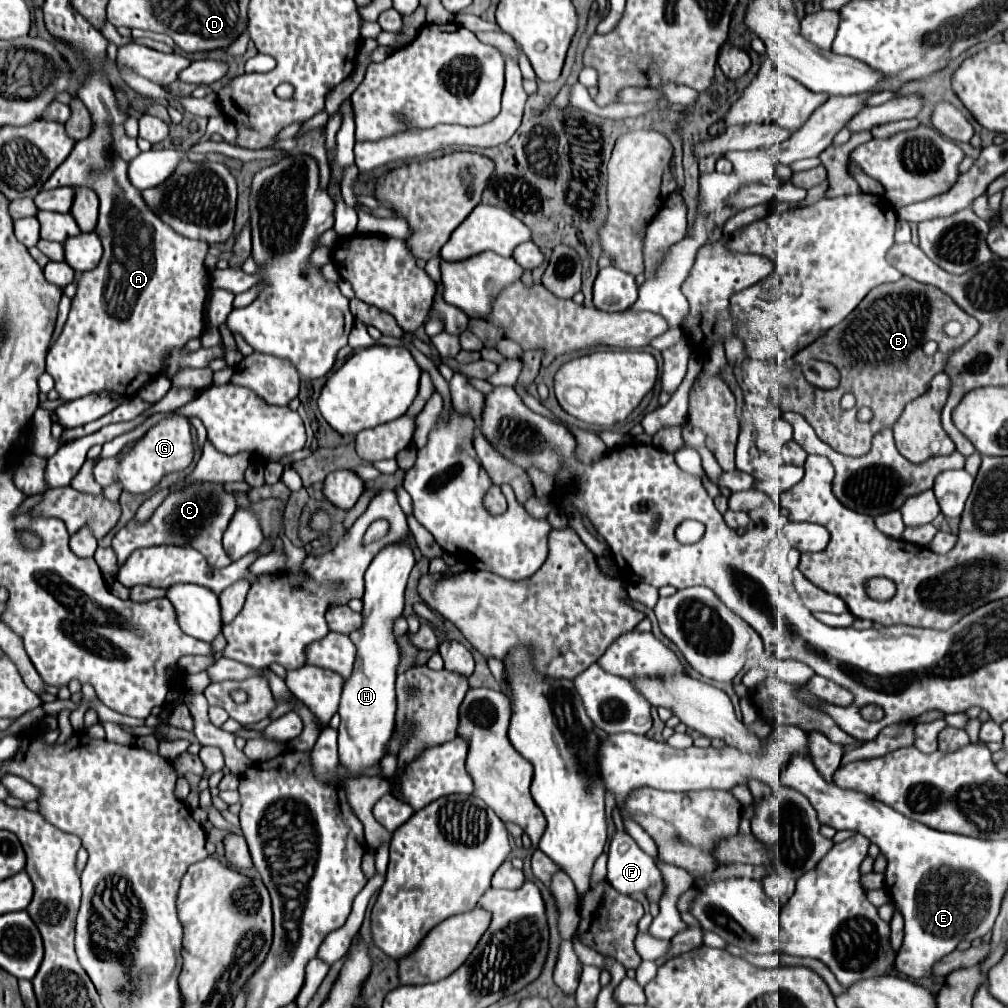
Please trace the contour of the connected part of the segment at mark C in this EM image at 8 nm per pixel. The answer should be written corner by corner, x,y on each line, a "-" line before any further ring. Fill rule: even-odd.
191,483
183,489
171,491
163,503
153,511
153,515
147,521
131,519
125,527
121,527
113,537
113,551
117,555
117,565
121,567
129,555
139,547
155,547
155,545
191,545
213,567
227,567
233,563
233,559
223,549
223,533
237,509
235,495
231,491
225,491
221,483

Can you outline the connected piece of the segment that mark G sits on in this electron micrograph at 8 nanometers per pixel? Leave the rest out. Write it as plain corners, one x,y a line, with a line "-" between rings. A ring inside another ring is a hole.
171,413
157,421
129,451
121,451
115,457
99,459
93,467
93,477
101,487
109,487
113,483
119,483
123,491
131,495
149,493
155,489
167,473
183,471
193,461
193,437
191,437
191,421
183,415

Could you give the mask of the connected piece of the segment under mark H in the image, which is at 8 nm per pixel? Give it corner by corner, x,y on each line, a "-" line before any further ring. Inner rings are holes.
399,541
383,547
365,573
365,623
361,629
349,633
357,647
357,659
351,677
343,685
339,703
339,761
351,777
361,777
381,761
387,741
395,729
395,669
399,663
399,649
391,633
391,625
403,613
403,591
413,565
415,555
411,545
407,541

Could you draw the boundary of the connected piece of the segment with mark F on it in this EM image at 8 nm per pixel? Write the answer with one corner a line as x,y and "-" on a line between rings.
615,833
609,843
607,881
623,895
647,893
649,887
663,881
653,857
639,849
627,833

